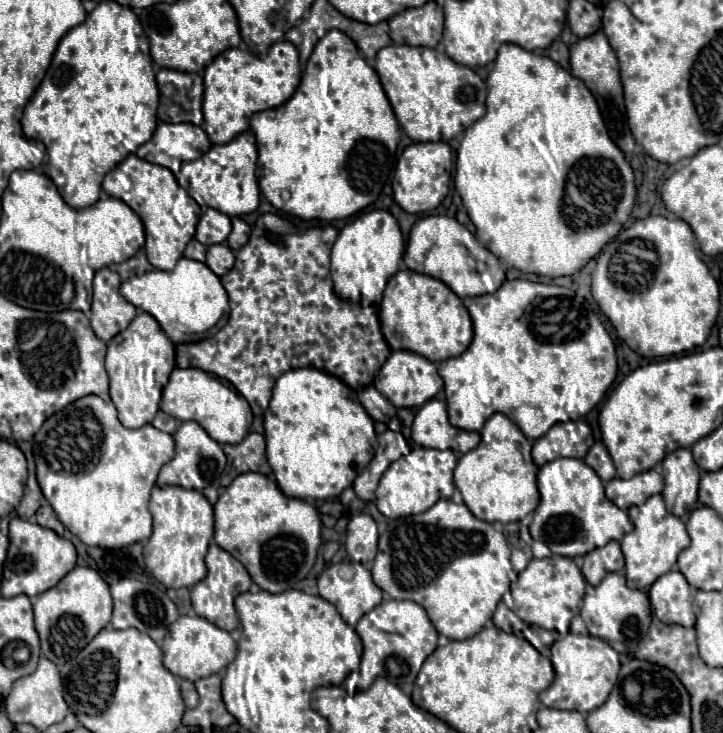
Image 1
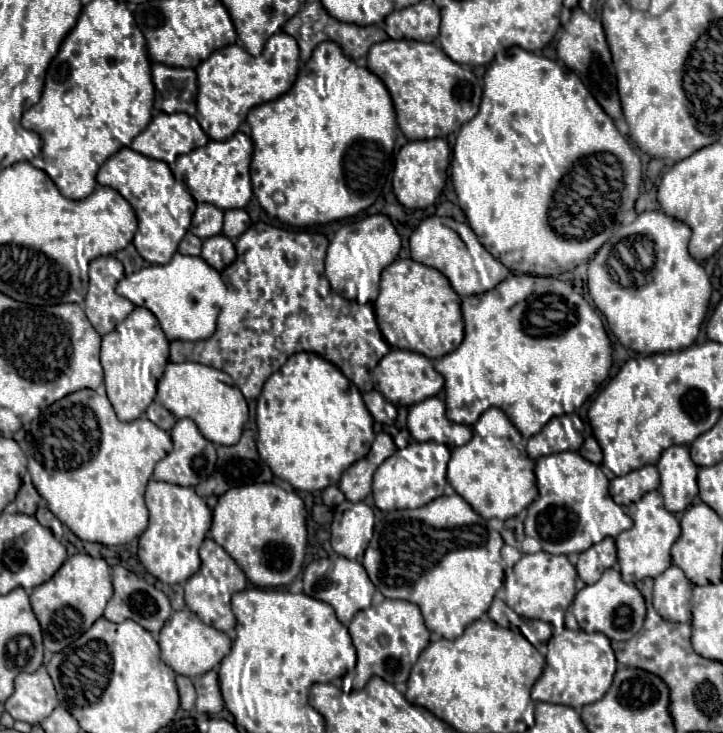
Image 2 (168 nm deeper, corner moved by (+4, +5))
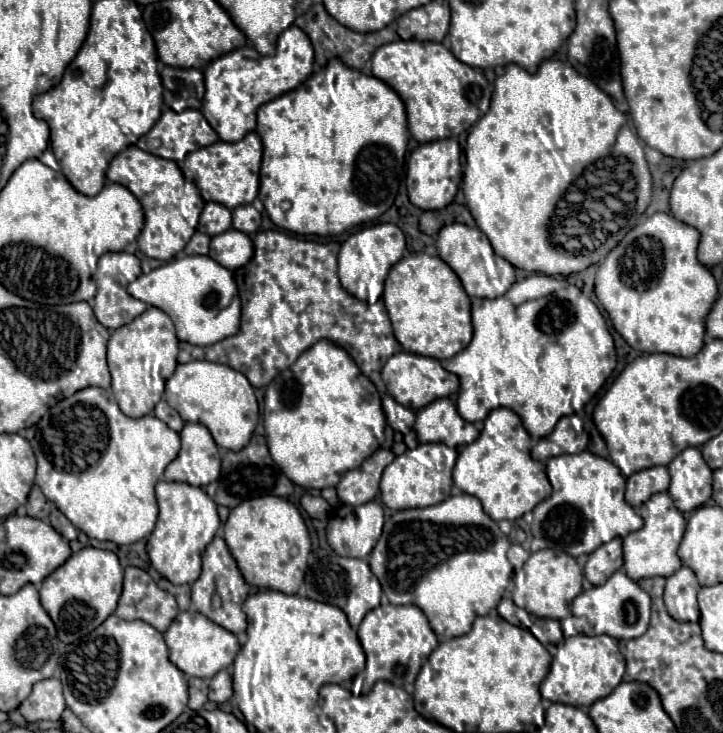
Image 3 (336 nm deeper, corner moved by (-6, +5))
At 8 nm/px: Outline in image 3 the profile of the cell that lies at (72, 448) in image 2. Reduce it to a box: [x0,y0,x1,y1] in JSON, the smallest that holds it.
[33,388,181,544]

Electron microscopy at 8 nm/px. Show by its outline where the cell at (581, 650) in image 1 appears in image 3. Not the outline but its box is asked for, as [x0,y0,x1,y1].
[541,634,625,708]

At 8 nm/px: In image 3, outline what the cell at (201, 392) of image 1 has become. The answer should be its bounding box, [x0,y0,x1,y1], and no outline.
[165,362,259,450]

